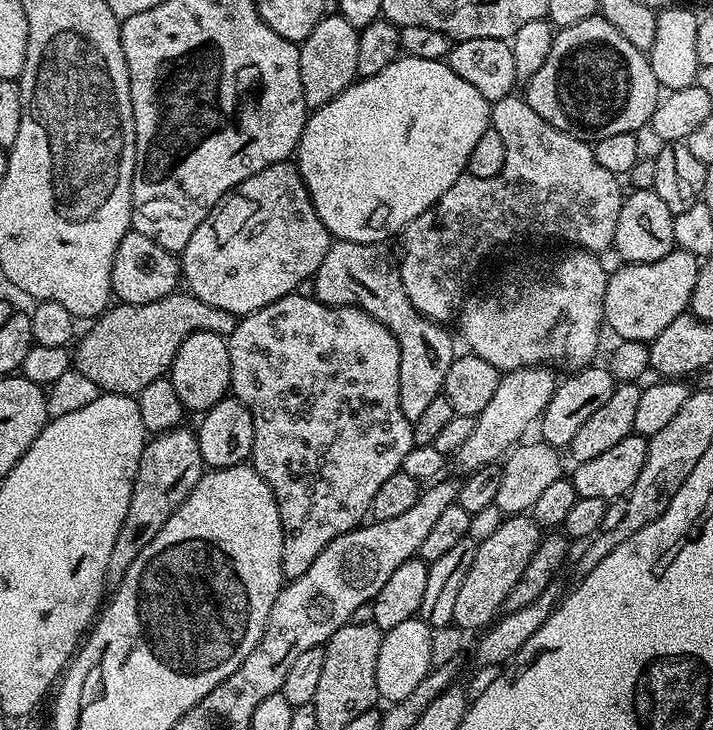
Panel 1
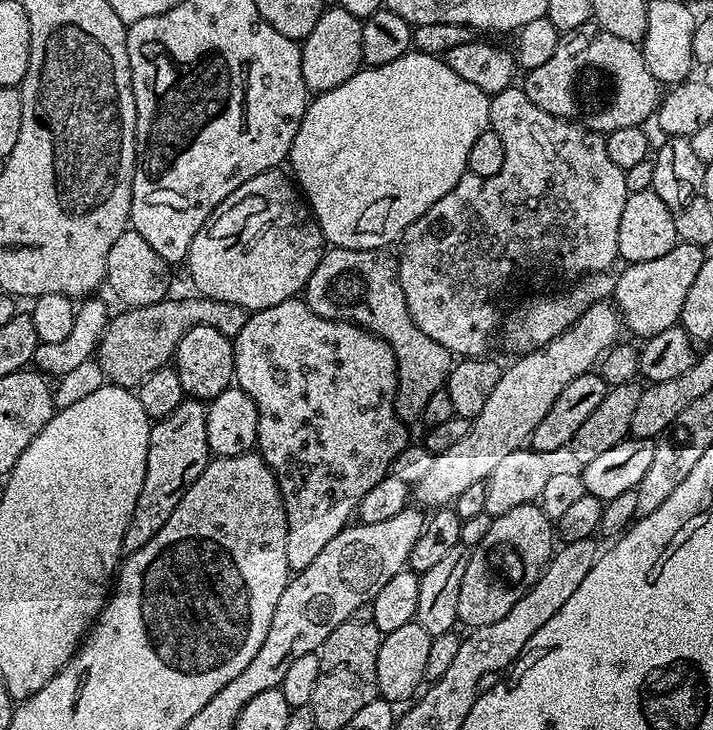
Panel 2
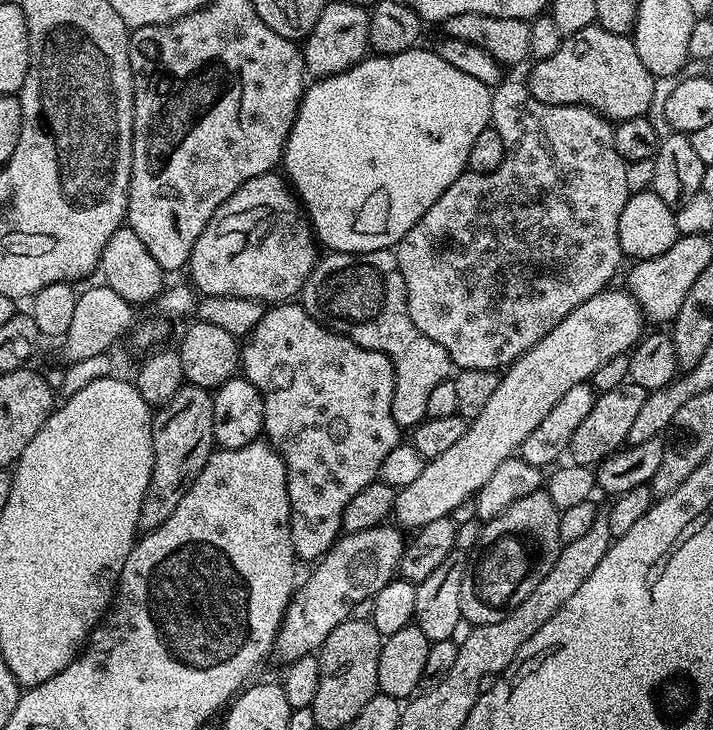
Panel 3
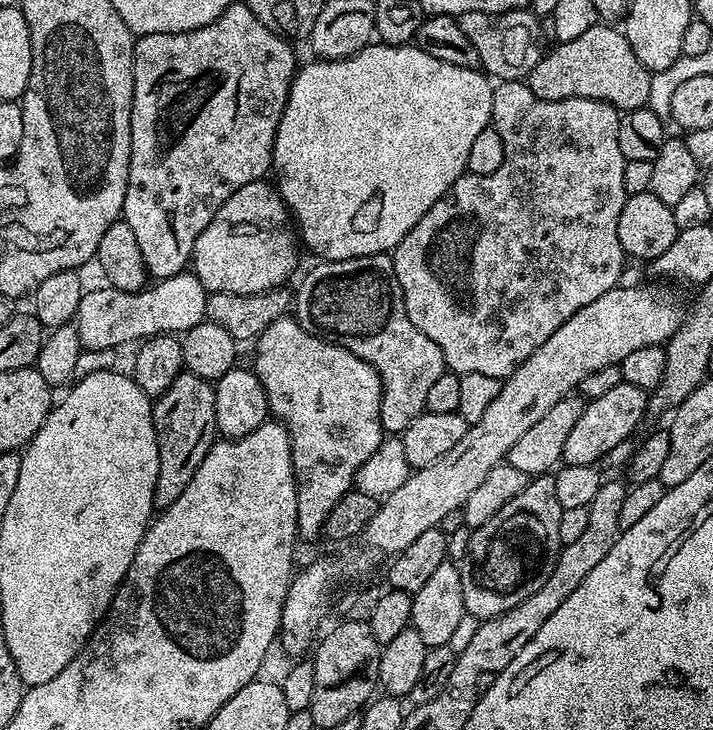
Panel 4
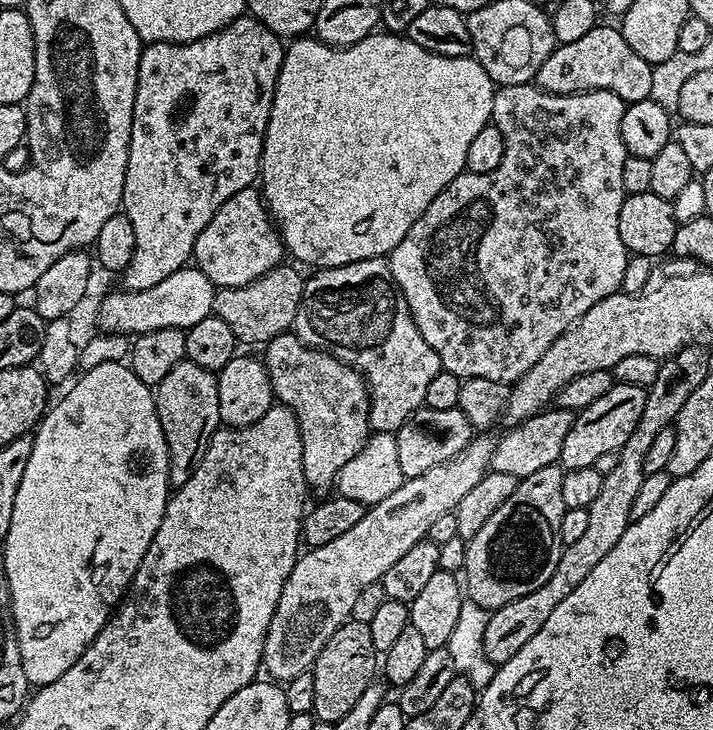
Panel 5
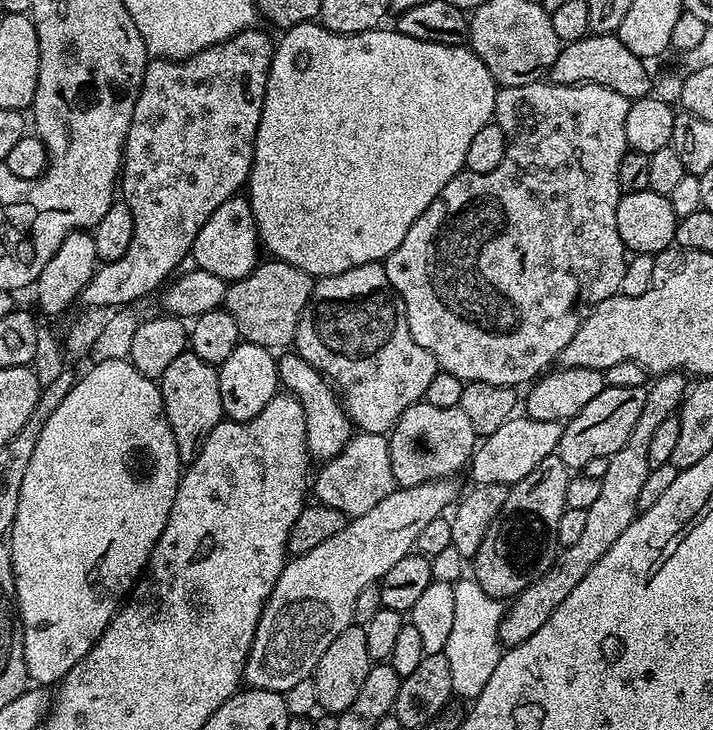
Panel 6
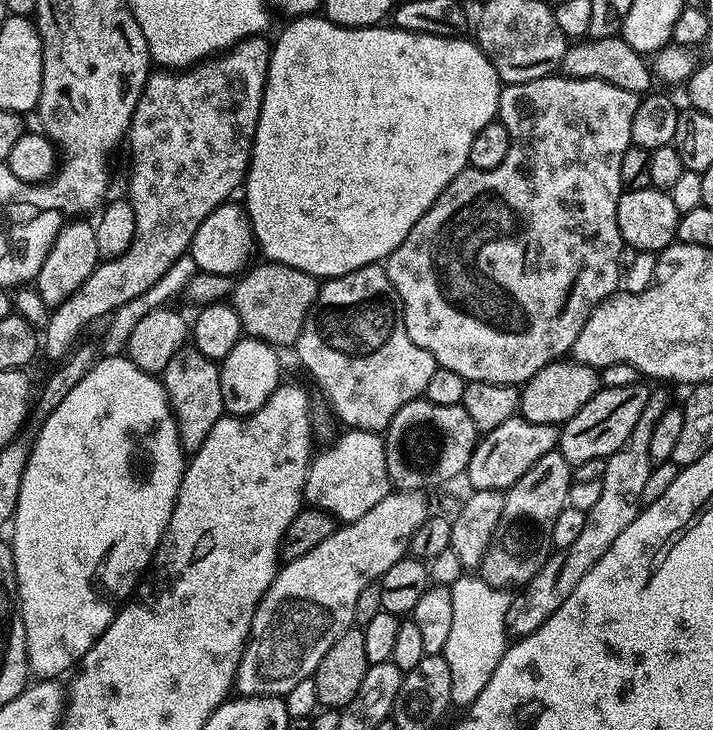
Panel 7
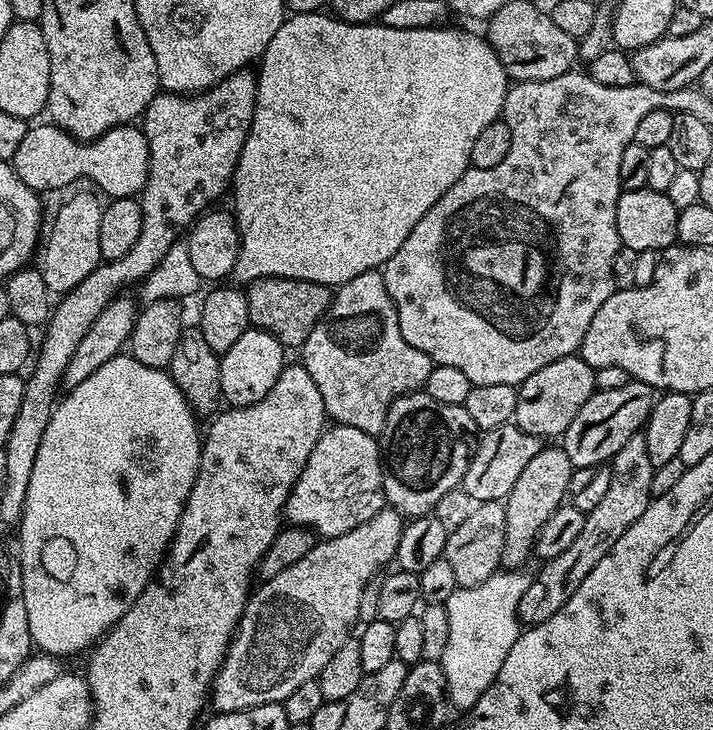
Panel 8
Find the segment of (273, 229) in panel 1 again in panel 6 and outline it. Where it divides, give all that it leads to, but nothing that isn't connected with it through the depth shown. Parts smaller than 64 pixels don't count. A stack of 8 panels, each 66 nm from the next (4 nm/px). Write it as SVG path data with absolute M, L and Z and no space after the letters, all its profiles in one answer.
M243 195L232 196L198 230L198 238L190 253L195 267L201 272L208 272L229 282L240 280L256 269L258 257L262 252L260 237L256 235L256 219L247 199Z

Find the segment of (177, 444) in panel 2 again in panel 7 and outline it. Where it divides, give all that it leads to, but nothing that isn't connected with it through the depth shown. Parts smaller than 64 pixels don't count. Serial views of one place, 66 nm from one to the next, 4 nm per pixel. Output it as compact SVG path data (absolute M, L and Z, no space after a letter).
M185 346L170 358L166 370L162 374L162 383L168 401L172 403L172 412L176 415L176 424L180 427L180 443L185 453L196 452L202 446L206 434L214 427L220 417L225 415L222 402L222 386L220 385L220 365L215 360L206 358L202 350L194 346Z

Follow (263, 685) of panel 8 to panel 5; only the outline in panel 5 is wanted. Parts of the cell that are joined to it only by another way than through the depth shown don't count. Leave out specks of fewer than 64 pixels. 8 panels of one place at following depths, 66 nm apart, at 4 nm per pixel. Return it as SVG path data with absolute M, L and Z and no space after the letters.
M488 434L477 435L465 448L458 450L454 458L433 466L431 470L426 470L426 474L407 477L404 484L398 486L394 494L390 494L390 498L382 498L382 502L371 505L365 511L362 522L346 530L342 538L334 538L334 542L326 542L326 546L305 551L297 559L294 570L290 570L286 578L286 586L282 586L282 598L278 598L278 606L274 606L274 618L270 618L270 626L266 630L262 668L273 681L287 682L309 671L316 663L322 646L330 642L334 630L341 628L351 617L358 593L366 586L381 583L386 570L390 570L390 566L394 566L394 562L398 562L398 558L402 558L410 546L427 537L431 524L442 518L442 514L455 512L462 497L477 482L482 482L492 467L492 455L496 449L496 440L490 437Z

